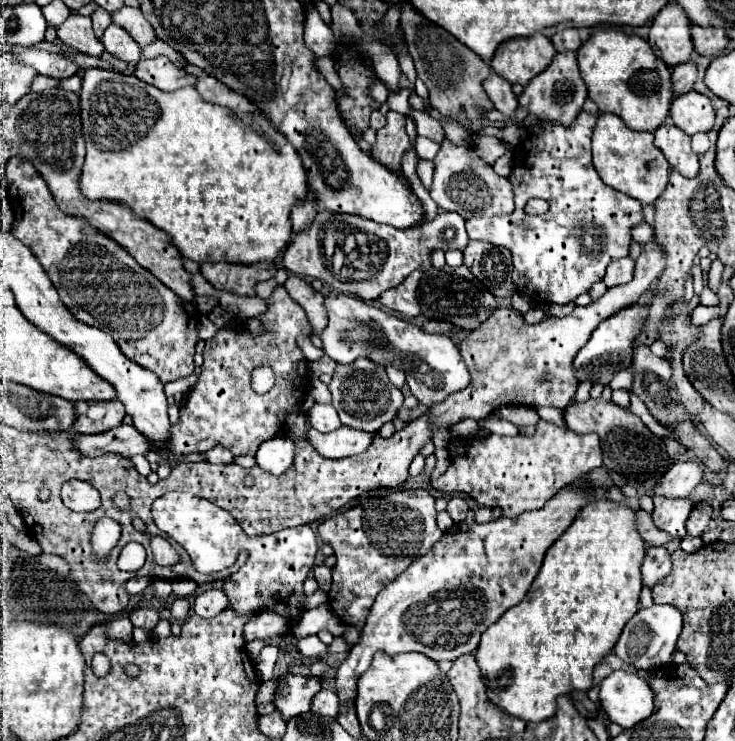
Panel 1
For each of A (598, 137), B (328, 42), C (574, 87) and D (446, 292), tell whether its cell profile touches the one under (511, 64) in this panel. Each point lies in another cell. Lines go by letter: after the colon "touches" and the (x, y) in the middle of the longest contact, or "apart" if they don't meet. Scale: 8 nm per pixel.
A: apart
B: apart
C: touches (542, 70)
D: apart

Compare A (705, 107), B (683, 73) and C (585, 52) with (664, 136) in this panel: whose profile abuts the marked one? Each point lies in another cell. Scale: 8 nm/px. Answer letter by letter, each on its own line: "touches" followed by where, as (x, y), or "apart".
A: touches (681, 129)
B: apart
C: touches (658, 126)

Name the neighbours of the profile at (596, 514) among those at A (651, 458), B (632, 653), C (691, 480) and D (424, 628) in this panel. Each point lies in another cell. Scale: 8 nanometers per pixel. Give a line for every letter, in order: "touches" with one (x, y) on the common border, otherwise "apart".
A: apart
B: touches (623, 627)
C: apart
D: touches (533, 579)

